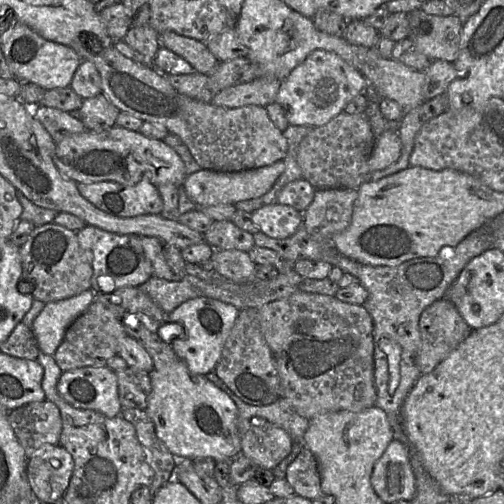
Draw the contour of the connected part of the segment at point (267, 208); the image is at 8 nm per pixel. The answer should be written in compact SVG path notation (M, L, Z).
M278 202L265 205L251 213L259 230L271 238L284 239L302 225L302 214L289 205Z

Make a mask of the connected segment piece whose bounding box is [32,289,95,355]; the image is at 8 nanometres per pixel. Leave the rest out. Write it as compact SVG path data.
M85 290L70 298L45 303L33 321L32 332L40 352L53 355L69 326L95 299L95 293Z

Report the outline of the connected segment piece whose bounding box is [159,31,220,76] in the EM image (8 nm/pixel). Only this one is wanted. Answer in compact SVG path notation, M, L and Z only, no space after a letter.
M166 31L159 34L159 41L161 46L184 58L201 74L210 76L220 63L205 43L199 40Z

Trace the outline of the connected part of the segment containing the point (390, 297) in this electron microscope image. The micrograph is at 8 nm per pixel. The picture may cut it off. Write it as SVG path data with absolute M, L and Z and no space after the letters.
M485 223L477 230L469 234L458 245L448 248L445 252L440 252L435 257L422 257L403 262L397 266L371 266L365 265L350 259L341 253L336 253L335 257L329 258L329 263L338 266L344 273L355 276L359 283L368 291L368 297L363 306L366 308L373 321L374 337L374 380L377 391L375 406L382 409L388 417L393 430L394 439L408 445L408 437L404 431L402 419L402 407L409 392L416 384L421 372L415 363L415 357L421 346L421 335L419 330L419 319L422 312L435 301L445 298L448 289L463 268L475 256L480 255L485 250L492 247L494 242L494 232L489 223Z

